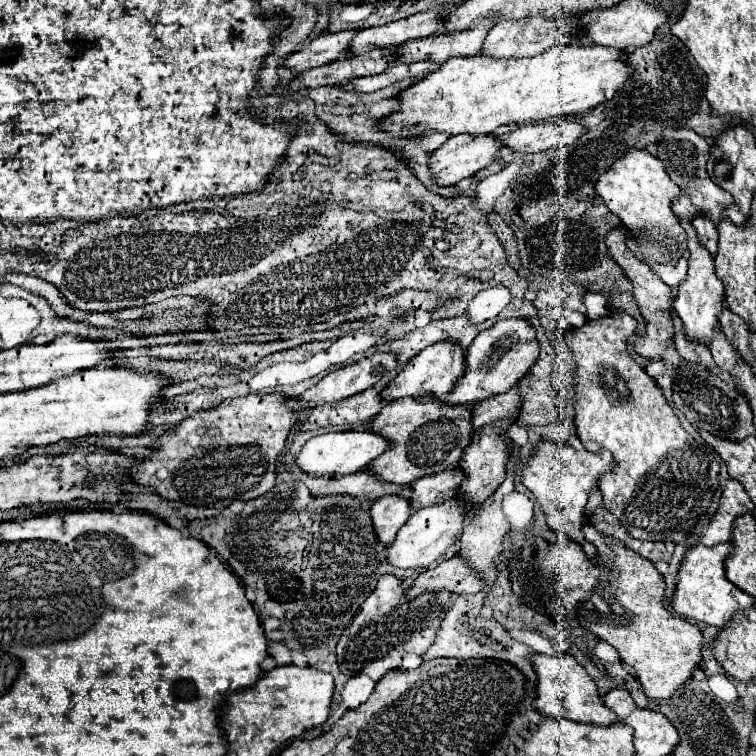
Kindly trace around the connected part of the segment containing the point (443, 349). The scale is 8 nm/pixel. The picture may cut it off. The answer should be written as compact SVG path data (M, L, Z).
M437 343L421 351L421 355L413 357L379 395L383 401L395 401L403 397L425 397L425 395L441 399L453 389L453 383L463 375L463 371L465 371L465 351L461 351L457 343Z

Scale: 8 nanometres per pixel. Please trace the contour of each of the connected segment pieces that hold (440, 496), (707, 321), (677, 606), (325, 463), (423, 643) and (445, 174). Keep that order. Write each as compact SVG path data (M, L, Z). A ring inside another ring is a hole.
M459 469L443 471L441 475L429 475L425 479L419 479L417 483L411 485L409 501L413 505L413 511L451 499L455 487L459 487L461 481L463 481L463 473Z
M679 219L681 227L687 233L687 247L689 247L689 269L687 269L687 279L677 287L677 299L675 299L675 311L681 317L685 331L689 337L701 341L701 343L709 343L713 331L719 327L717 323L717 315L725 309L723 305L723 283L721 279L715 275L715 267L713 267L713 257L709 255L709 251L699 243L697 239L697 231L693 229L689 219Z
M721 543L721 545L693 545L685 551L679 573L677 573L677 585L675 593L671 599L673 611L677 611L683 617L691 617L695 621L703 621L707 625L723 627L729 623L733 611L737 609L749 609L753 607L753 597L747 593L741 593L739 587L735 587L727 577L725 577L725 559L731 551L731 543Z
M345 431L345 433L323 433L317 437L311 437L299 455L295 457L295 463L299 469L311 477L343 477L349 473L357 473L367 469L367 465L385 451L387 443L381 439L381 435L371 431Z
M383 575L379 579L375 591L367 597L353 623L345 627L345 635L341 635L337 643L337 663L341 673L349 677L365 673L373 681L379 681L387 671L401 665L401 657L405 653L421 655L429 649L451 599L445 593L425 593L421 599L413 599L413 603L401 603L401 591L405 591L405 587L405 581L399 581L393 575Z
M455 135L455 137L449 137L437 151L431 153L429 157L429 173L431 173L431 179L433 183L437 185L455 185L459 183L461 179L465 177L471 177L475 175L479 169L487 167L489 163L495 161L495 155L497 151L501 149L501 143L497 143L495 137L485 137L485 135L479 135L477 139L473 139L471 135Z

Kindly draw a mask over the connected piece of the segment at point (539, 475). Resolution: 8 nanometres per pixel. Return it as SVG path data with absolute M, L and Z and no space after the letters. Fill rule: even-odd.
M539 439L529 461L523 465L521 483L539 501L539 507L547 517L547 525L551 529L555 529L557 533L569 537L571 541L577 541L583 547L583 551L589 555L589 559L593 559L595 547L593 547L593 543L589 543L585 539L585 535L581 531L583 507L589 499L591 489L597 485L599 475L609 471L611 461L613 461L613 457L605 449L591 453L587 449L573 449L571 445L565 445L565 443L559 443L559 441Z

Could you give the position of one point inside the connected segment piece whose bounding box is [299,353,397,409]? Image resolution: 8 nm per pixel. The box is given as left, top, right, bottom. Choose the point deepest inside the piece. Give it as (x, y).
(352, 379)

